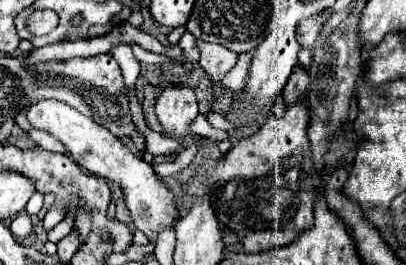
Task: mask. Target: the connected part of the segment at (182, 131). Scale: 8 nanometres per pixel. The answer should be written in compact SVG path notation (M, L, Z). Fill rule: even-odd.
M166 88L160 98L156 100L156 118L162 126L162 136L174 138L174 140L184 140L186 136L192 134L190 124L198 116L198 104L196 104L196 94L190 88Z

